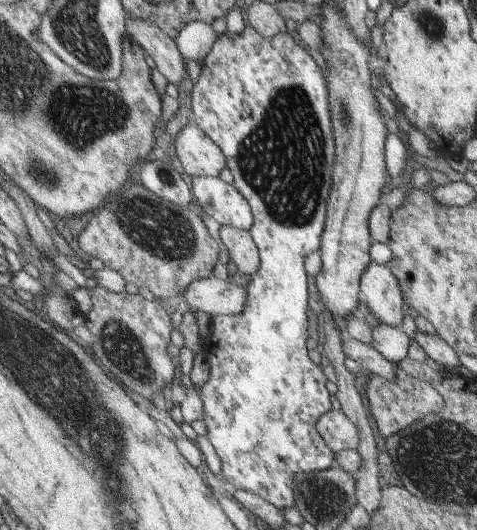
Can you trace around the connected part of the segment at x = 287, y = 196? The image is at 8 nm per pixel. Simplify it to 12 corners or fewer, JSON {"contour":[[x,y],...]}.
{"contour":[[217,35],[193,122],[260,265],[199,387],[219,481],[277,510],[334,466],[303,258],[333,172],[327,76]]}

